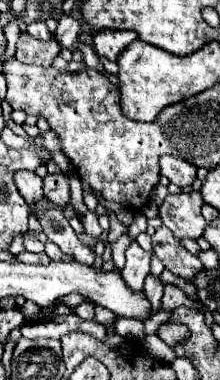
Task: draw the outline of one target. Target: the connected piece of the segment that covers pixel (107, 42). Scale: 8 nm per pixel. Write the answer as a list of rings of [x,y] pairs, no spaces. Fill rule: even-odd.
[[[98,30],[98,34],[94,34],[94,50],[98,56],[116,60],[118,54],[136,38],[138,34],[132,30]]]

